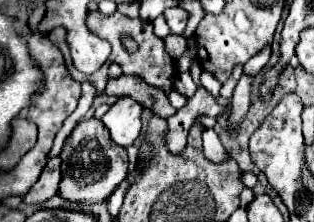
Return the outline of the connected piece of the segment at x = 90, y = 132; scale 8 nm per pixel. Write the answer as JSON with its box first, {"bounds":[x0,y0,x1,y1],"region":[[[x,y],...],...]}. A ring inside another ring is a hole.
{"bounds":[59,118,129,204],"region":[[[95,118],[79,122],[75,126],[71,136],[65,140],[65,146],[59,156],[61,156],[59,196],[69,202],[77,204],[105,202],[129,174],[127,152],[121,146],[115,146],[115,142],[111,142],[107,128]]]}

